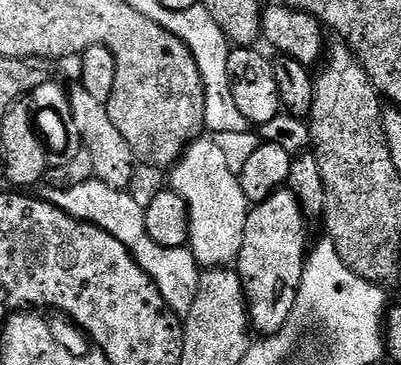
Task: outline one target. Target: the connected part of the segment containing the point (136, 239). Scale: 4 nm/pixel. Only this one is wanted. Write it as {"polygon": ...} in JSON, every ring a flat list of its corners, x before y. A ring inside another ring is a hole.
{"polygon":[[98,180,78,183,78,187,69,189,48,189,46,199,51,205,57,205,66,215,79,221,89,221,102,231,114,235,118,243,125,245,130,255,146,275,158,287,162,299,166,299,169,309,177,315,186,315,190,307,194,307,194,299,198,295,198,283,202,267,194,259,191,248,175,249,162,247,150,239,150,231,146,231,146,215,144,205,131,197,131,192,114,189]]}

